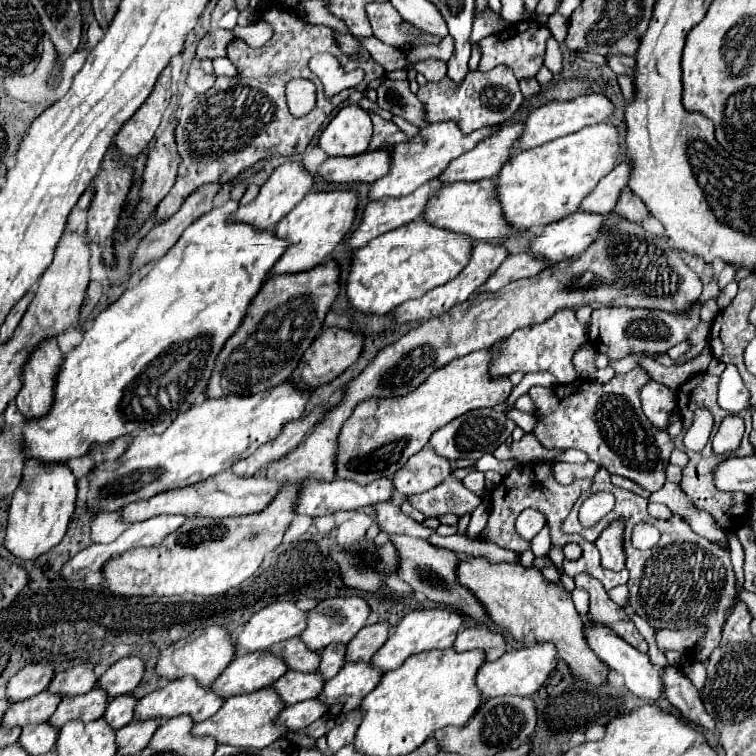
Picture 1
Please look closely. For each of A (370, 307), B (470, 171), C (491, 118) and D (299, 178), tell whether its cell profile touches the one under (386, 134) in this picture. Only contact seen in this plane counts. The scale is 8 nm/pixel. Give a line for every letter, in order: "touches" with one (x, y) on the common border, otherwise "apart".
A: apart
B: apart
C: apart
D: apart

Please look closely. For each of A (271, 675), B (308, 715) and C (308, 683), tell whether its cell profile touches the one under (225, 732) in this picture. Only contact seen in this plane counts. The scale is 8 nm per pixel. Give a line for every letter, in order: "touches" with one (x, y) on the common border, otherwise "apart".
A: touches (248, 692)
B: touches (281, 723)
C: touches (279, 695)

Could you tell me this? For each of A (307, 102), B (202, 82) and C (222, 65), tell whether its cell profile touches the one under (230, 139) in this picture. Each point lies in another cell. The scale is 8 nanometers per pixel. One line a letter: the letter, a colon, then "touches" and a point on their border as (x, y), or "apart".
A: touches (285, 96)
B: touches (209, 89)
C: touches (234, 65)

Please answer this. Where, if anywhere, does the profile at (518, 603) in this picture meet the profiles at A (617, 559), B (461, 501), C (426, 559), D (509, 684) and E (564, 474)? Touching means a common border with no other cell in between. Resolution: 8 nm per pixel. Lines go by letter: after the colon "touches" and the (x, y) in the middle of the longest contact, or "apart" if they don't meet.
A: apart
B: apart
C: touches (470, 591)
D: touches (552, 643)
E: apart

